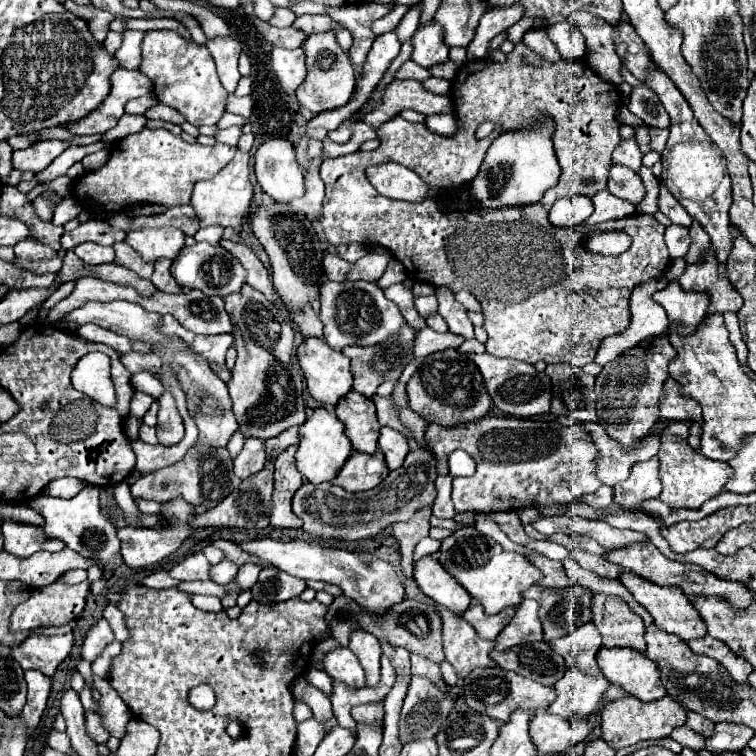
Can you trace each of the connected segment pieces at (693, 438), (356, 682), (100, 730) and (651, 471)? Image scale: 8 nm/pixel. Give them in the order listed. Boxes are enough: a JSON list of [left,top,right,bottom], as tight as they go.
[[685,420,701,450],[323,646,365,688],[85,712,111,744],[613,456,661,510]]

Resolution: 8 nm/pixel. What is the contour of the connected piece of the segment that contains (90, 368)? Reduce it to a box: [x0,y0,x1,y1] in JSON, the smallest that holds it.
[73,352,115,406]

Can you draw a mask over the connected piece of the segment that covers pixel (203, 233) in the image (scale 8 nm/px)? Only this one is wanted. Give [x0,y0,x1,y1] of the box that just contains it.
[195,226,223,244]

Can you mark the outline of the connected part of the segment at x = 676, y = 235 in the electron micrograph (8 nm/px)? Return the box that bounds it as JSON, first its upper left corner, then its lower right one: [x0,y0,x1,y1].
[665,224,691,258]

